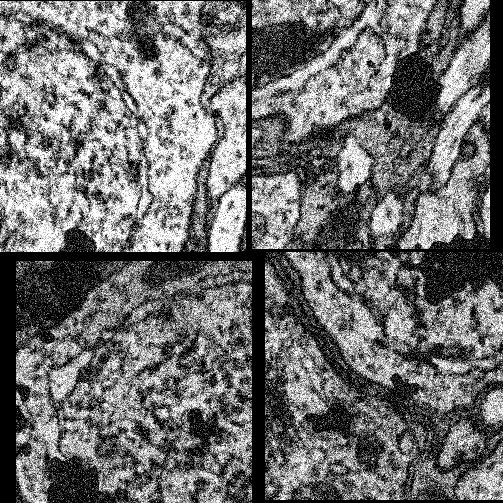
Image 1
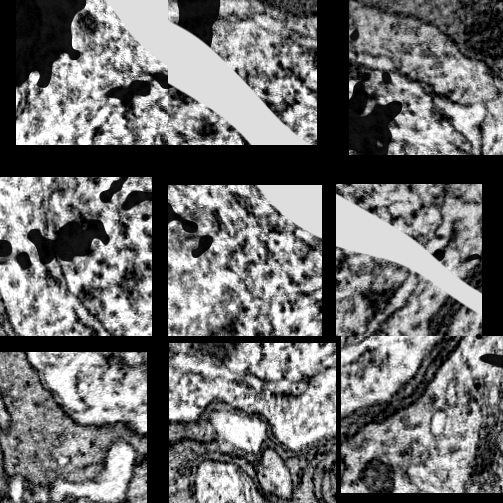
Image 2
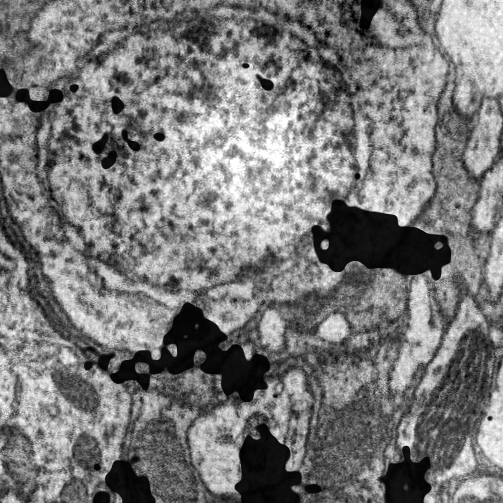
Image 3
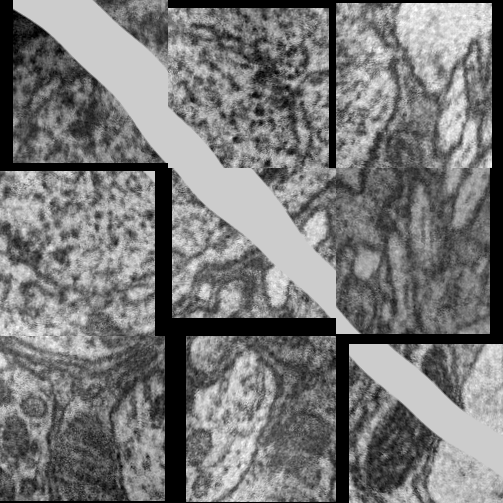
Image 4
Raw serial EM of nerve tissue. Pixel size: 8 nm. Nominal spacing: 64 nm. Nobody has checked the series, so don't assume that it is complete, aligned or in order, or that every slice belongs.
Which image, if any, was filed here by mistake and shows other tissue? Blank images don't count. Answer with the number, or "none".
none

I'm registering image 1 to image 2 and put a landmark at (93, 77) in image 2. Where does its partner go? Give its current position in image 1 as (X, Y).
(137, 67)

